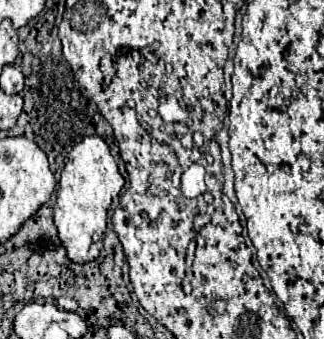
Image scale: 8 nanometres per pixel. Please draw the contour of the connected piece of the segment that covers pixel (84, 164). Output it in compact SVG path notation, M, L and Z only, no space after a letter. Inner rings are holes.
M98 135L94 137L86 137L84 141L80 141L66 157L66 165L62 169L62 177L60 177L60 189L58 189L58 199L54 205L54 225L58 227L58 237L62 241L62 245L66 247L66 253L70 257L70 261L74 263L88 263L94 261L100 251L102 251L102 235L106 231L106 213L110 209L112 197L120 193L120 189L124 187L124 177L118 171L116 159L110 153L110 147L106 145L106 141Z

